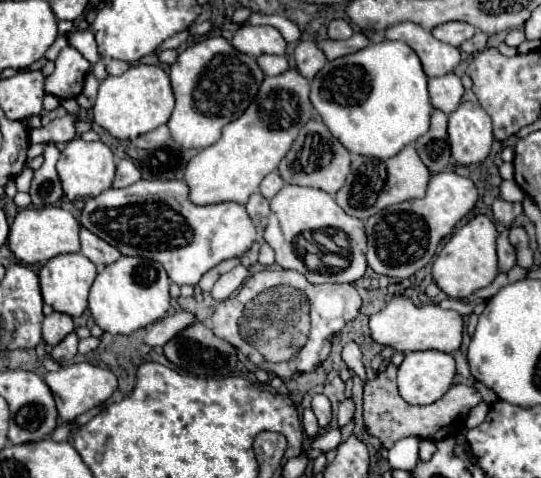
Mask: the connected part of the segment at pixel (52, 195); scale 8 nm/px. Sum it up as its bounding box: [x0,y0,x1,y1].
[30,144,62,208]

